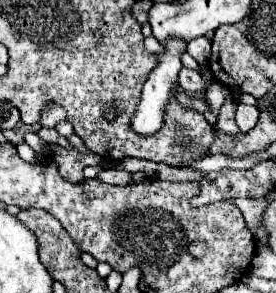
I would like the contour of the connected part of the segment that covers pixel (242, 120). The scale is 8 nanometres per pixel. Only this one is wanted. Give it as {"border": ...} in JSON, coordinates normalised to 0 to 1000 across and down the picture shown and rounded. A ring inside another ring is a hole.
{"border":[[[866,352],[851,389],[851,410],[873,451],[895,454],[928,430],[938,396],[942,375],[931,362]]]}

